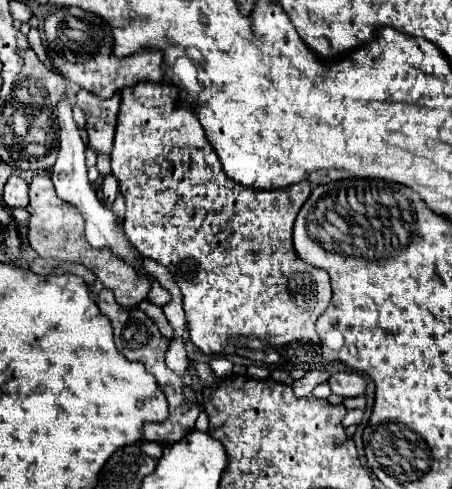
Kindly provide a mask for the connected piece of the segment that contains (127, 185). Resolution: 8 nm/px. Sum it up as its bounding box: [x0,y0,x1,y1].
[112,82,330,372]

